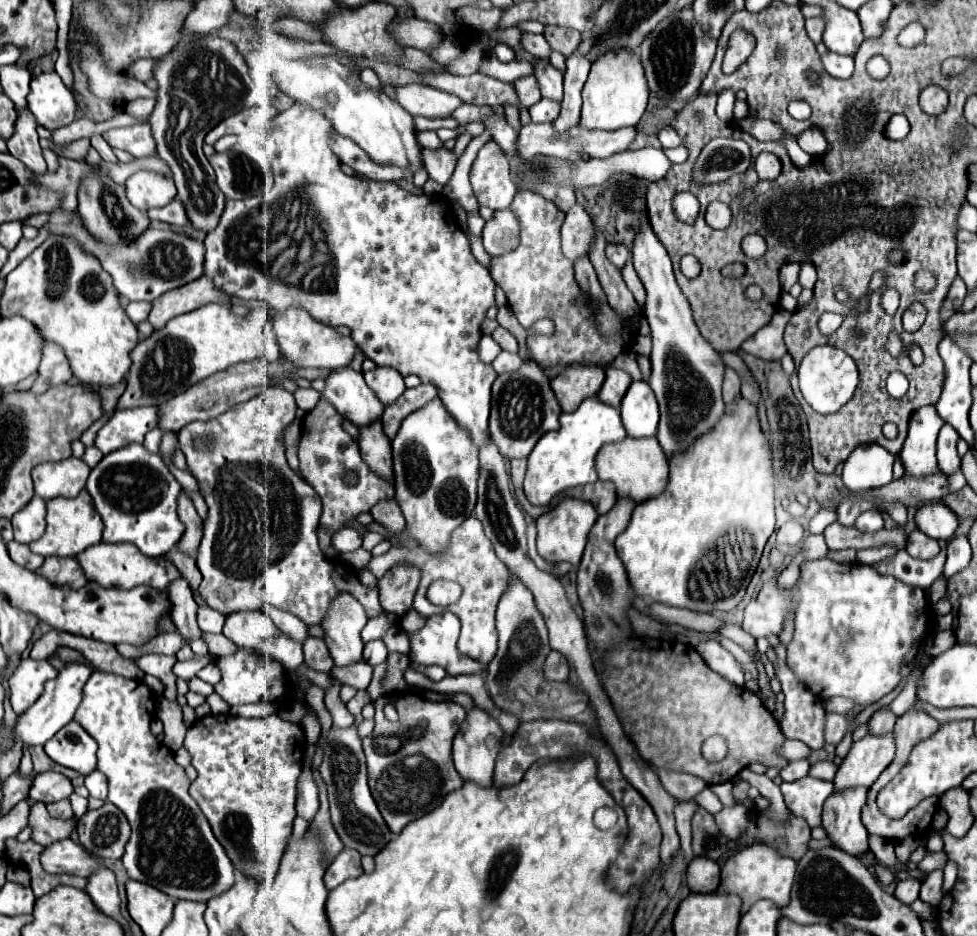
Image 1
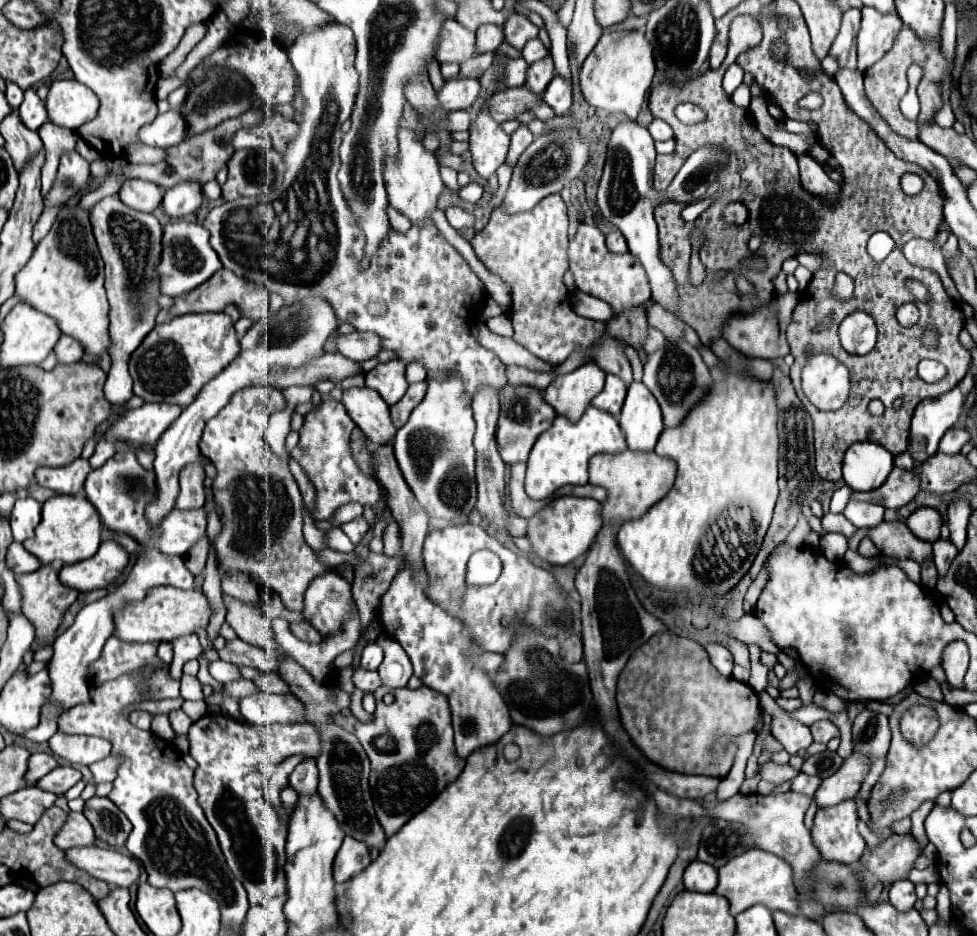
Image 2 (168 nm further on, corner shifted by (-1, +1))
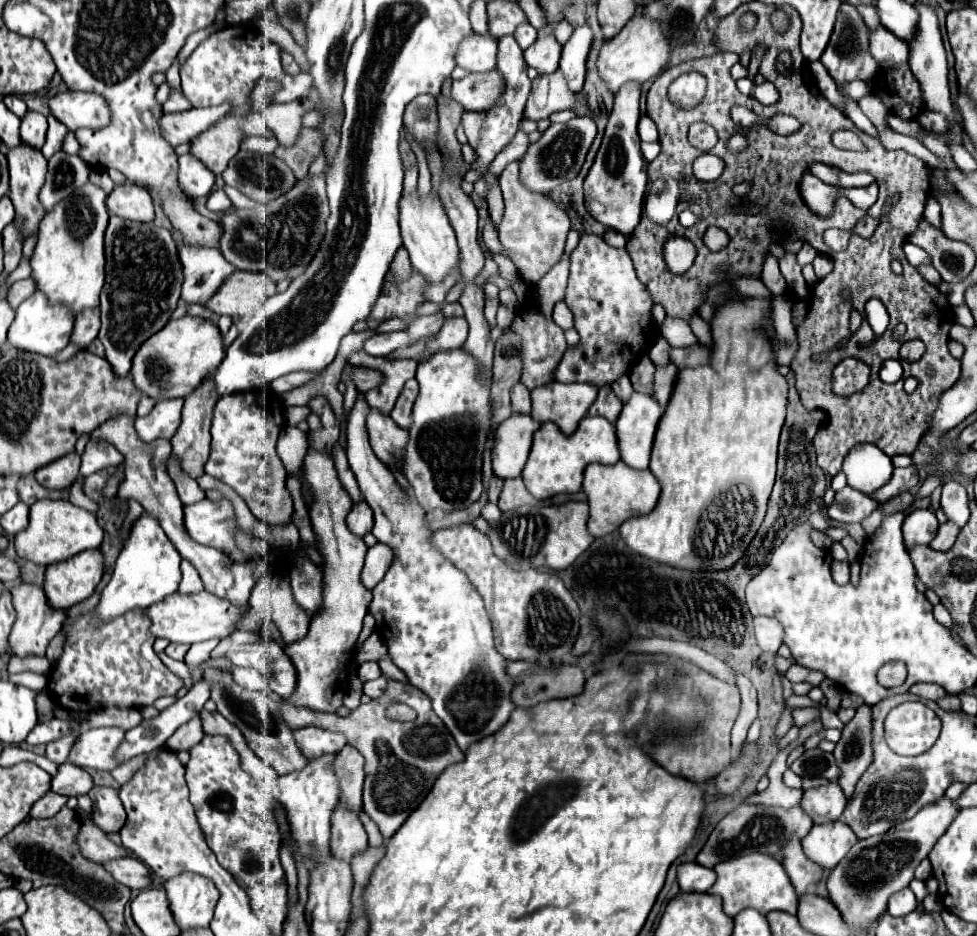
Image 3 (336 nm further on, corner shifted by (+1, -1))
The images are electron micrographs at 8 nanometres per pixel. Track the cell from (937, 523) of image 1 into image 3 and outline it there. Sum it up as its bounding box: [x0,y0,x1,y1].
[902,509,938,545]

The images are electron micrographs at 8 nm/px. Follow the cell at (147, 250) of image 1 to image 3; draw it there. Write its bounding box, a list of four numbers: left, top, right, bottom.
[174,231,234,303]

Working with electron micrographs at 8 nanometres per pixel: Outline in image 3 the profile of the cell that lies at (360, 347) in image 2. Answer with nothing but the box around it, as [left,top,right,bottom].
[364,331,408,357]

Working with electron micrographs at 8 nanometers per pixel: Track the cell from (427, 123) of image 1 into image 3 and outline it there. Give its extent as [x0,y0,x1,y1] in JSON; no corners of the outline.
[462,113,484,147]

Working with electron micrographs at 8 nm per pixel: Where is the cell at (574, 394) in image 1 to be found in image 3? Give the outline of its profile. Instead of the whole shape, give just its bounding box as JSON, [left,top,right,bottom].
[532,381,598,433]

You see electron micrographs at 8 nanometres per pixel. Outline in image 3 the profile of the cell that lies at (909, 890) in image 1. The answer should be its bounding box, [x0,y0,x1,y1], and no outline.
[888,887,918,917]

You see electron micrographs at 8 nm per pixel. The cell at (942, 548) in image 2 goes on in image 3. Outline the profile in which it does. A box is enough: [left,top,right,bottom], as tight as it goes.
[930,521,958,551]

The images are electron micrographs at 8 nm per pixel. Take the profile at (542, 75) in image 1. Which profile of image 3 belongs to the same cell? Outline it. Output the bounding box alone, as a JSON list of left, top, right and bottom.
[514,23,538,51]

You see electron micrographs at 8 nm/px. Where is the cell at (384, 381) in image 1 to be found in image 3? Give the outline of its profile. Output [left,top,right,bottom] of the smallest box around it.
[348,351,418,415]

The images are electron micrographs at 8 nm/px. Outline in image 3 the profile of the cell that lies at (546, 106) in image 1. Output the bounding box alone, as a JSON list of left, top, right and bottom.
[560,25,592,93]

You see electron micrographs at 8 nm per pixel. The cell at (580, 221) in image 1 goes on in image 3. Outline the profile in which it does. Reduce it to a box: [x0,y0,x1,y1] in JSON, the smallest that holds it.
[554,235,658,387]

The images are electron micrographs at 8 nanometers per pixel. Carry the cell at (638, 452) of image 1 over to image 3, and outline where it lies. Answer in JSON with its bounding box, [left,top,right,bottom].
[582,461,660,537]

